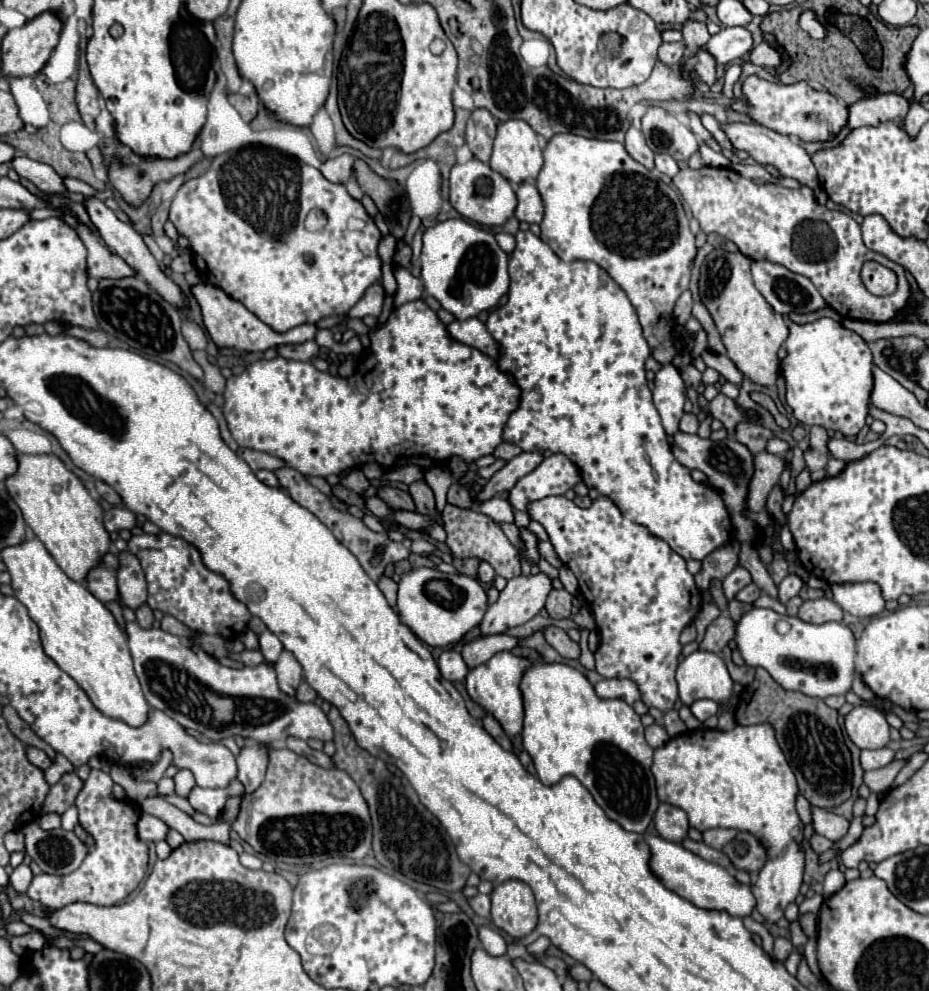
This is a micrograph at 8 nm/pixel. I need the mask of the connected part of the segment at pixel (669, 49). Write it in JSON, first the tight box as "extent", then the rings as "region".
{"extent":[659,43,685,67],"region":[[[661,43],[661,47],[659,47],[659,59],[661,59],[665,65],[675,67],[675,65],[681,63],[683,49],[685,49],[683,43]]]}

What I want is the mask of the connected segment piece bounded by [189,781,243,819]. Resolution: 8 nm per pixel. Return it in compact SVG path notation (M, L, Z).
M233 781L227 789L201 789L195 787L189 795L189 803L195 811L209 815L211 819L217 819L223 813L223 805L229 795L243 793L243 785L239 781Z

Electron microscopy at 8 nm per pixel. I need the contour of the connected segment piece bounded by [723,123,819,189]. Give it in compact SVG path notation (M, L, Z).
M727 123L727 125L723 125L723 129L727 131L731 145L737 151L747 151L757 163L773 165L781 175L793 177L811 189L815 189L819 185L817 171L815 171L811 157L807 155L807 151L801 145L793 143L787 135L781 135L777 131L769 131L767 127L755 127L755 125L747 125L747 123Z

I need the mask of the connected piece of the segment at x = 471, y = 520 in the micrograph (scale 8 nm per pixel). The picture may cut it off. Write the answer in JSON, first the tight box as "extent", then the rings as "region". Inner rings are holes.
{"extent":[443,505,521,579],"region":[[[447,505],[443,509],[443,523],[447,531],[447,547],[455,557],[477,557],[493,565],[496,575],[513,579],[521,575],[521,555],[519,551],[509,543],[505,533],[501,531],[499,523],[495,523],[491,517],[483,515],[475,509],[461,509],[455,505]]]}

